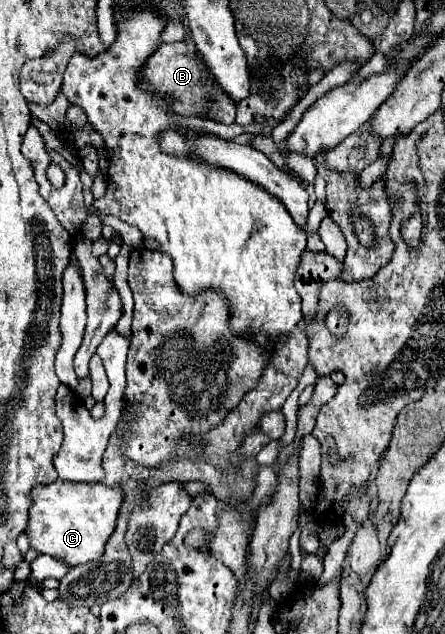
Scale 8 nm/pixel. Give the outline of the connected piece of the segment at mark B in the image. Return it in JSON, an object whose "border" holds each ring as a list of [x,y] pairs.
{"border":[[[173,42],[173,44],[159,46],[157,52],[153,52],[141,66],[137,86],[151,96],[159,96],[159,98],[167,100],[175,114],[199,116],[199,112],[205,112],[205,98],[211,98],[211,100],[215,100],[211,104],[211,108],[207,110],[207,114],[211,118],[215,118],[223,124],[231,124],[235,120],[235,104],[227,98],[227,94],[223,90],[219,90],[215,86],[215,82],[211,82],[207,68],[201,62],[199,52],[193,42],[189,42],[189,44]]]}

